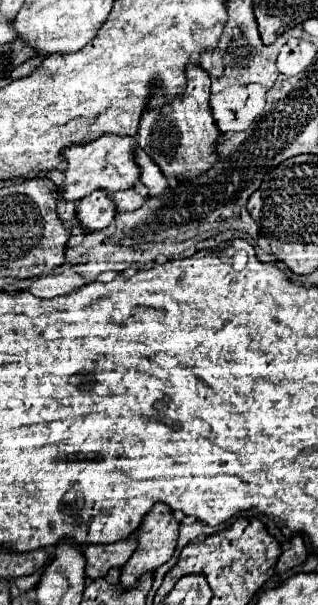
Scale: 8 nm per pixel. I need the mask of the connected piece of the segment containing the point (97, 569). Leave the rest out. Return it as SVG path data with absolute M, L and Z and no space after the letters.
M130 536L126 540L114 542L114 544L94 544L94 546L86 546L84 548L84 556L86 556L86 578L96 580L106 576L106 572L110 568L120 568L130 554L134 552L136 546L136 538Z

